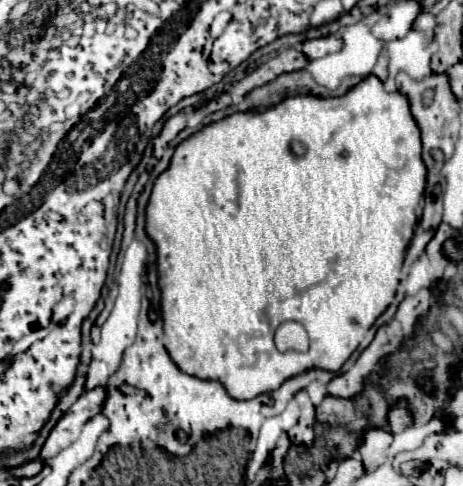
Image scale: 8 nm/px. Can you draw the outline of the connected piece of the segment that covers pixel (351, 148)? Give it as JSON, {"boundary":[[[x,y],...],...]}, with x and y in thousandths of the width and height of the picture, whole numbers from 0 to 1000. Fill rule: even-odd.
{"boundary":[[[797,154],[797,163],[775,167],[737,200],[629,195],[572,228],[529,228],[529,233],[503,233],[495,241],[482,241],[477,249],[451,253],[434,270],[417,274],[408,286],[391,290],[378,302],[365,344],[335,368],[330,393],[313,430],[313,475],[317,475],[317,488],[339,508],[339,566],[343,566],[339,586],[348,599],[356,718],[365,722],[369,739],[391,739],[395,759],[404,759],[404,772],[447,780],[447,784],[473,784],[503,821],[546,821],[555,813],[594,805],[611,792],[611,784],[637,772],[650,772],[667,759],[732,763],[737,751],[771,718],[793,677],[844,628],[853,611],[875,516],[892,492],[892,471],[901,459],[896,426],[905,422],[914,405],[918,364],[922,364],[922,348],[914,344],[914,327],[909,327],[905,261],[883,233],[883,208],[862,187],[840,191],[810,154]],[[637,290],[659,302],[654,319],[637,319],[629,311],[629,294]],[[581,475],[598,475],[598,516],[607,516],[607,525],[624,525],[624,541],[607,533],[598,553],[598,566],[624,566],[624,599],[616,599],[616,607],[598,607],[598,599],[590,599],[590,574],[581,570],[581,558],[577,558],[568,521],[577,521],[572,488]],[[607,656],[616,656],[611,665],[637,660],[659,673],[672,702],[663,726],[598,722],[590,706],[590,689],[598,685],[603,669],[611,669]]]}

